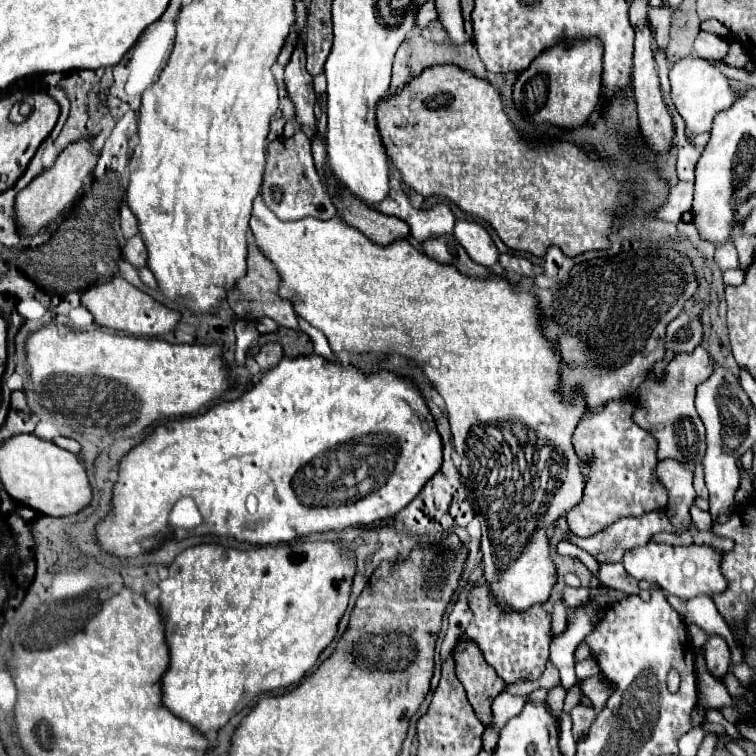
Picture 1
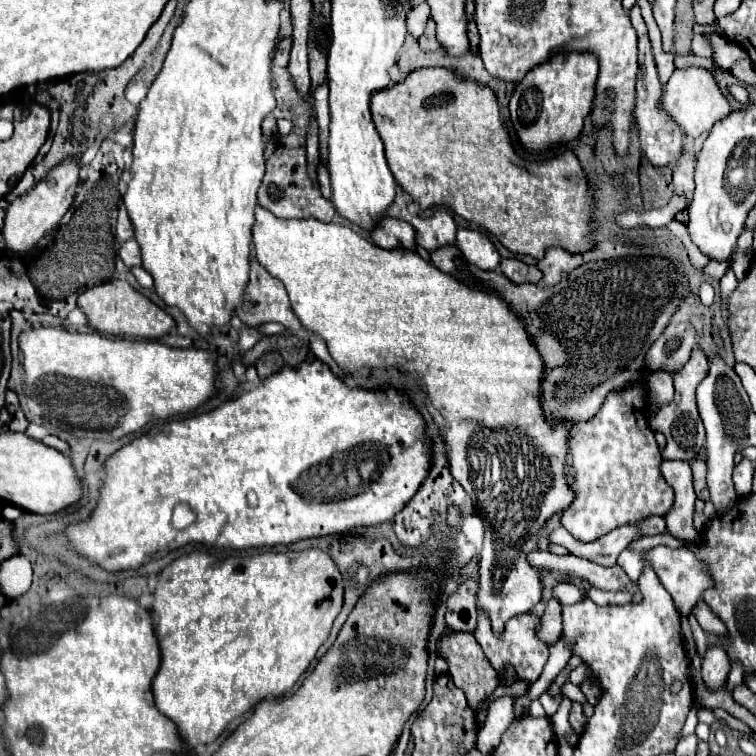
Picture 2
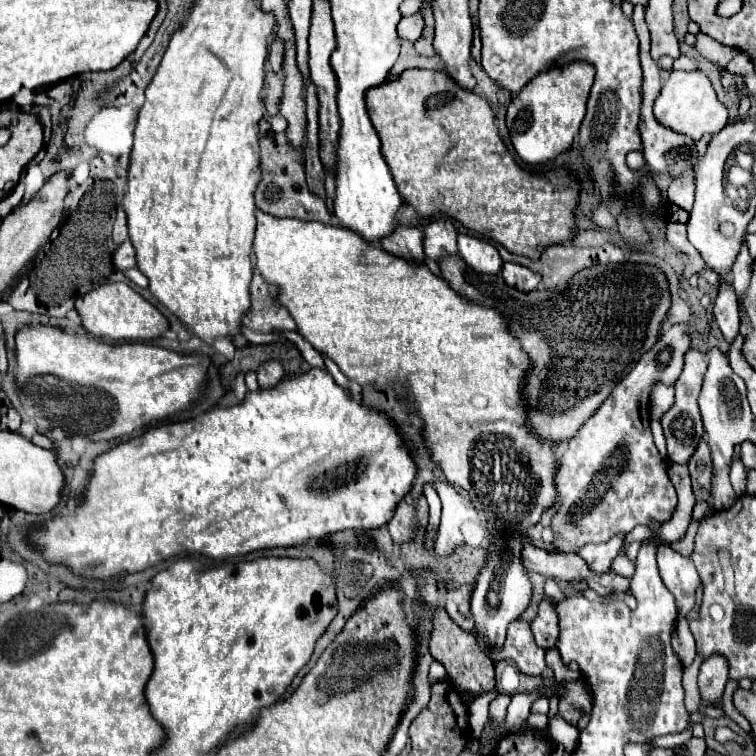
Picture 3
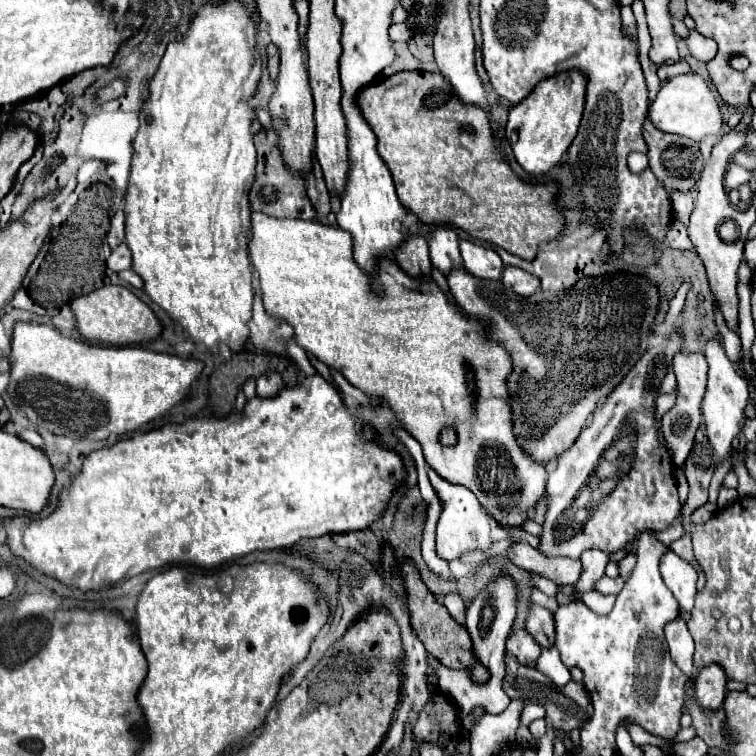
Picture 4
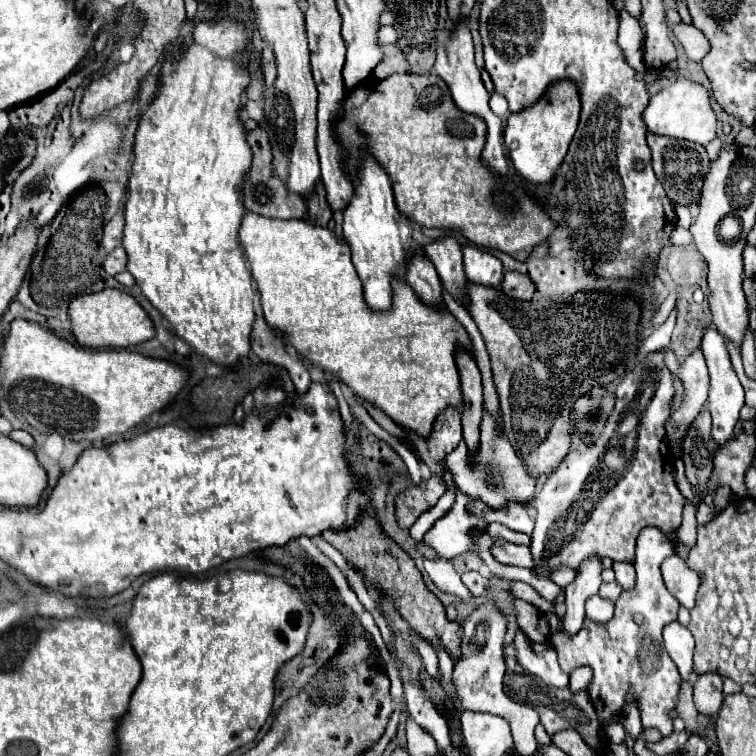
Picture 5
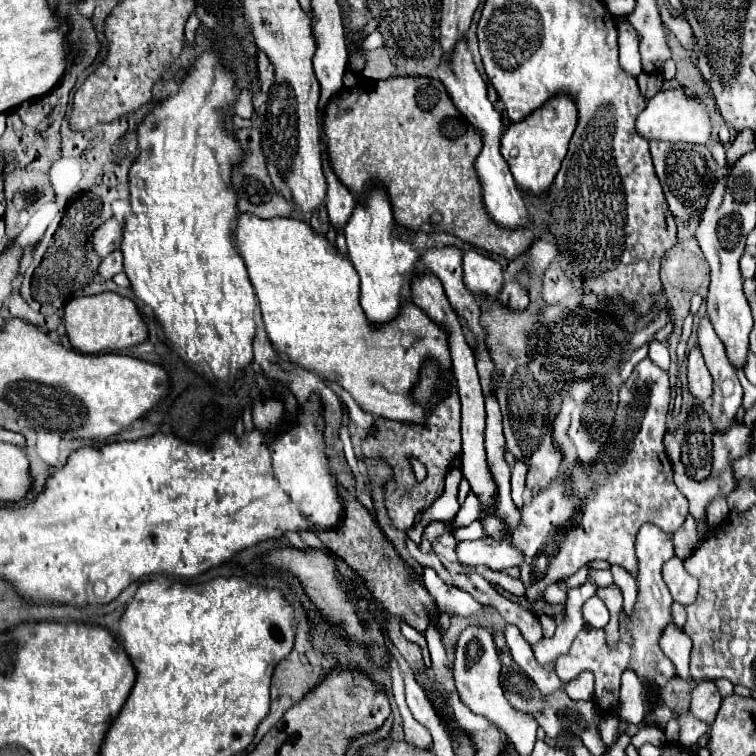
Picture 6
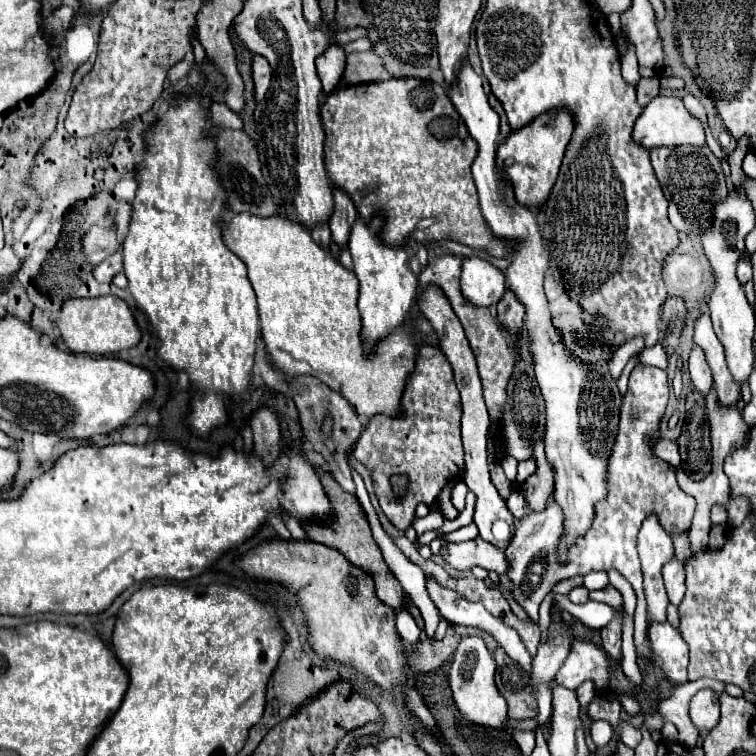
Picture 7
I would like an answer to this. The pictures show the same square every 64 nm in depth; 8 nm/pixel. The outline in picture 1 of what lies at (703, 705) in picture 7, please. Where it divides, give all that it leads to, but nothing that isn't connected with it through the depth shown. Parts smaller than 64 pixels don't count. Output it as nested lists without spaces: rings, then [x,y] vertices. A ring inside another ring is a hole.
[[[708,636],[708,642],[704,646],[704,656],[706,656],[708,670],[716,678],[722,678],[730,666],[730,648],[726,640],[722,636]]]

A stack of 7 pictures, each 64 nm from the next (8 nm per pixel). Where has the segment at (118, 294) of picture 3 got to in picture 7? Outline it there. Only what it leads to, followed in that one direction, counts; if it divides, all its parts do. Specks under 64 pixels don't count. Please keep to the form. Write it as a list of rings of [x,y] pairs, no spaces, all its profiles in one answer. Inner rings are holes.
[[[110,294],[96,298],[72,298],[64,302],[56,326],[60,328],[60,334],[72,352],[90,356],[104,356],[128,350],[142,338],[132,308],[122,298]]]

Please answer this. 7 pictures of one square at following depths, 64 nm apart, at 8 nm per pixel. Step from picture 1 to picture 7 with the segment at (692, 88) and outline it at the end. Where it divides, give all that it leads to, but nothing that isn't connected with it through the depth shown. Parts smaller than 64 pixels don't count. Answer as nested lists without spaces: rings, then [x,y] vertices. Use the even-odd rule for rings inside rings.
[[[660,94],[654,100],[648,102],[648,106],[642,110],[640,118],[634,124],[634,140],[646,148],[654,146],[680,146],[680,144],[692,144],[692,146],[704,146],[706,144],[706,134],[702,122],[692,116],[682,98],[674,94]]]

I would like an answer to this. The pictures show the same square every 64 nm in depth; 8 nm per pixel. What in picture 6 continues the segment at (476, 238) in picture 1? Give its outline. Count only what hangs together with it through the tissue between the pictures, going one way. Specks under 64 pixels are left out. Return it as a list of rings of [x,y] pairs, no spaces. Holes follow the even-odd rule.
[[[476,250],[464,252],[464,282],[470,292],[488,292],[488,296],[498,296],[504,286],[502,268],[490,256]]]

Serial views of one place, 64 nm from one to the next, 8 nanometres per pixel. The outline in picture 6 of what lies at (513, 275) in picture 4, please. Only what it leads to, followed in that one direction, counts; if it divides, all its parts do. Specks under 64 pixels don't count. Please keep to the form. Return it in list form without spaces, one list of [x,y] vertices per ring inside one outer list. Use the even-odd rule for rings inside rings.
[[[508,280],[508,282],[504,282],[504,286],[502,286],[502,290],[500,290],[500,294],[498,294],[508,306],[512,306],[512,308],[524,308],[524,306],[528,306],[528,292],[526,290],[520,290],[520,284],[518,284],[518,280]]]

